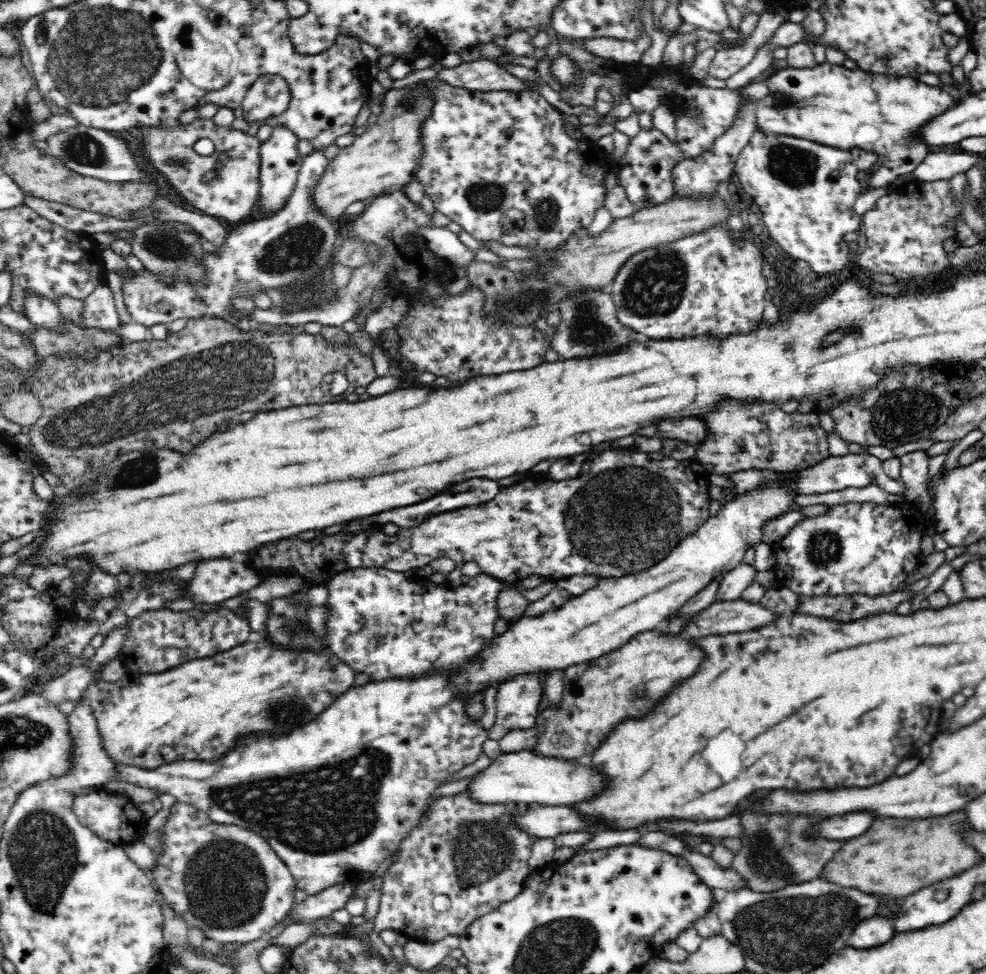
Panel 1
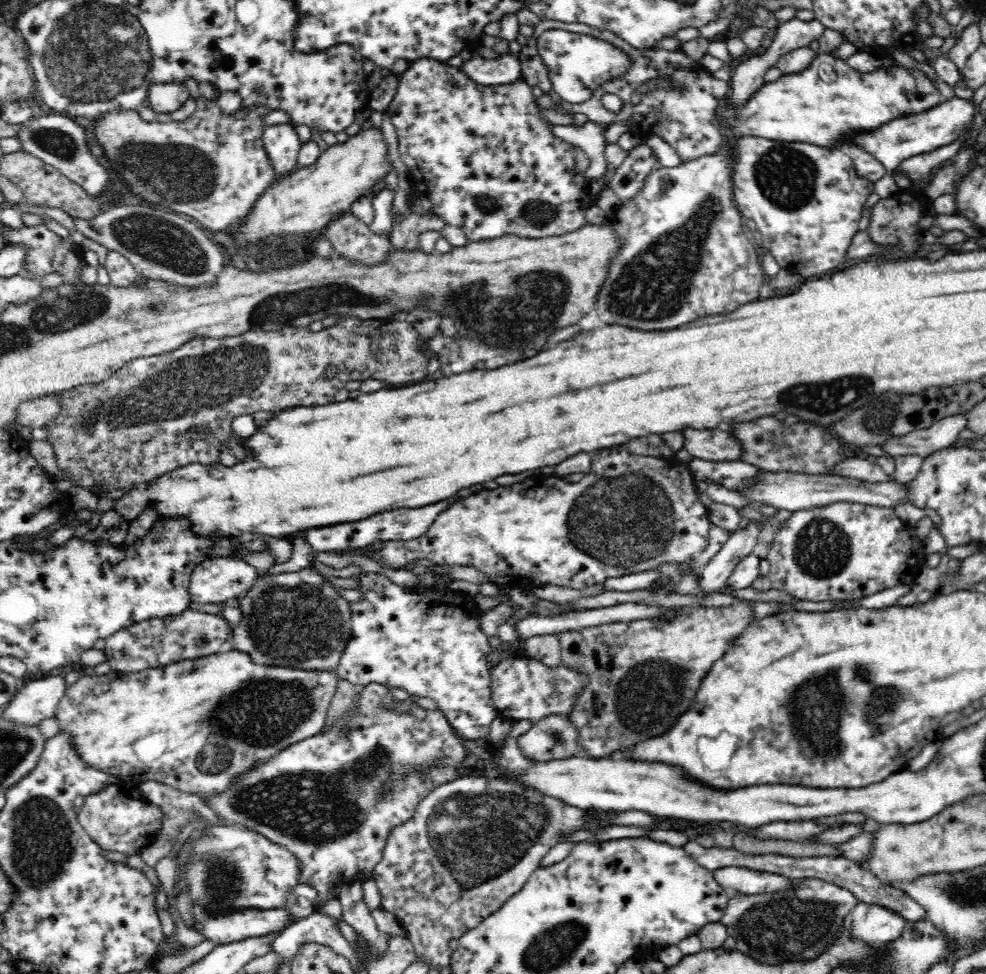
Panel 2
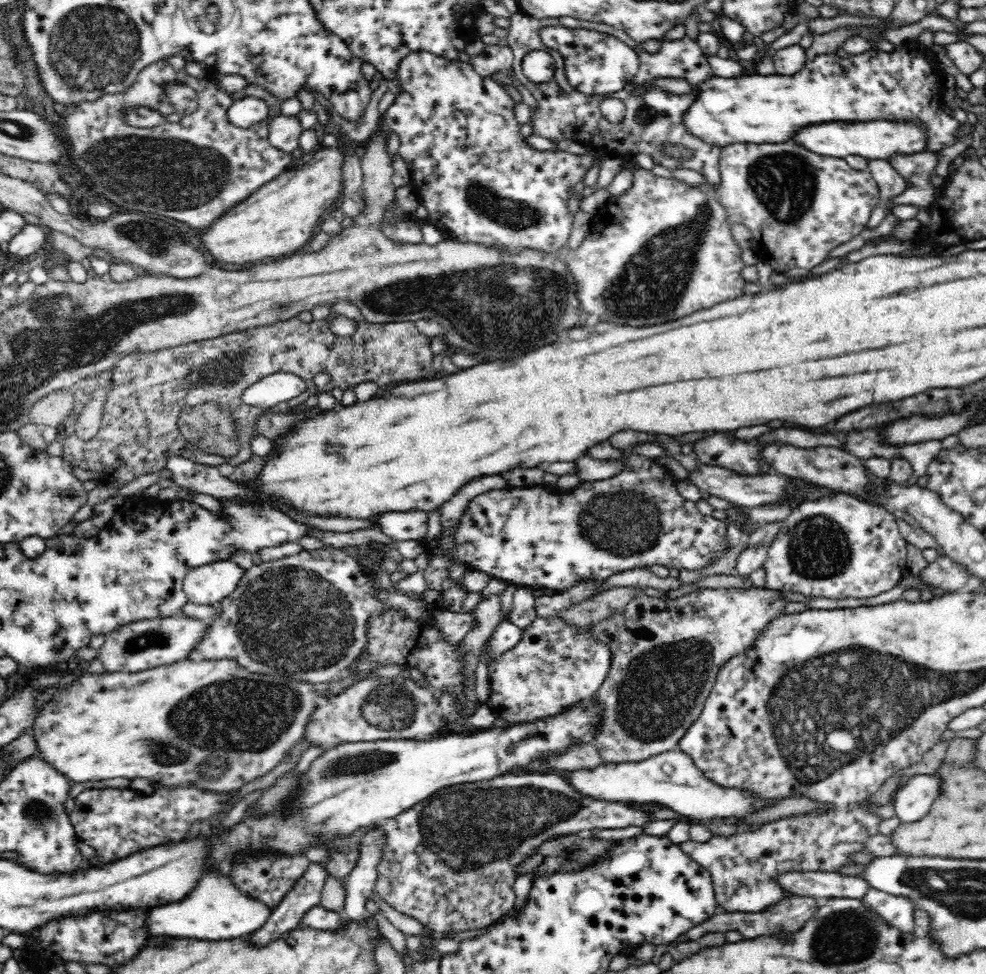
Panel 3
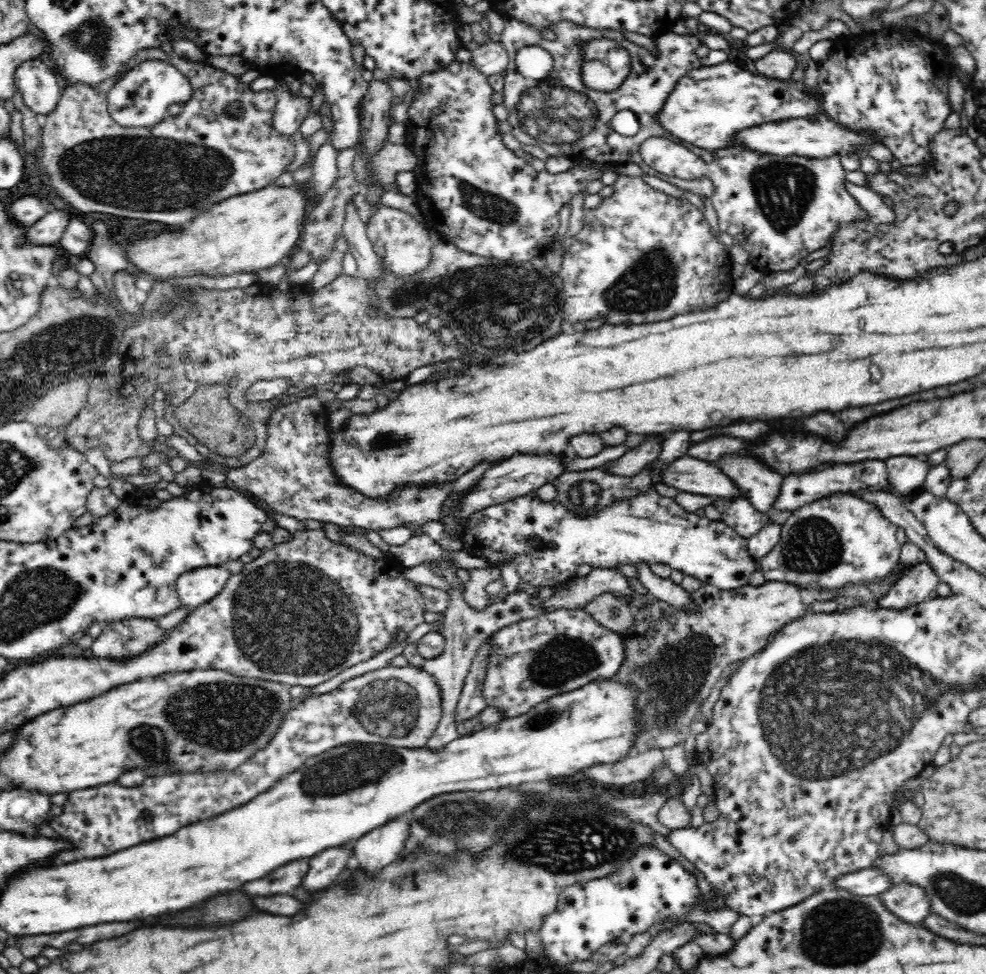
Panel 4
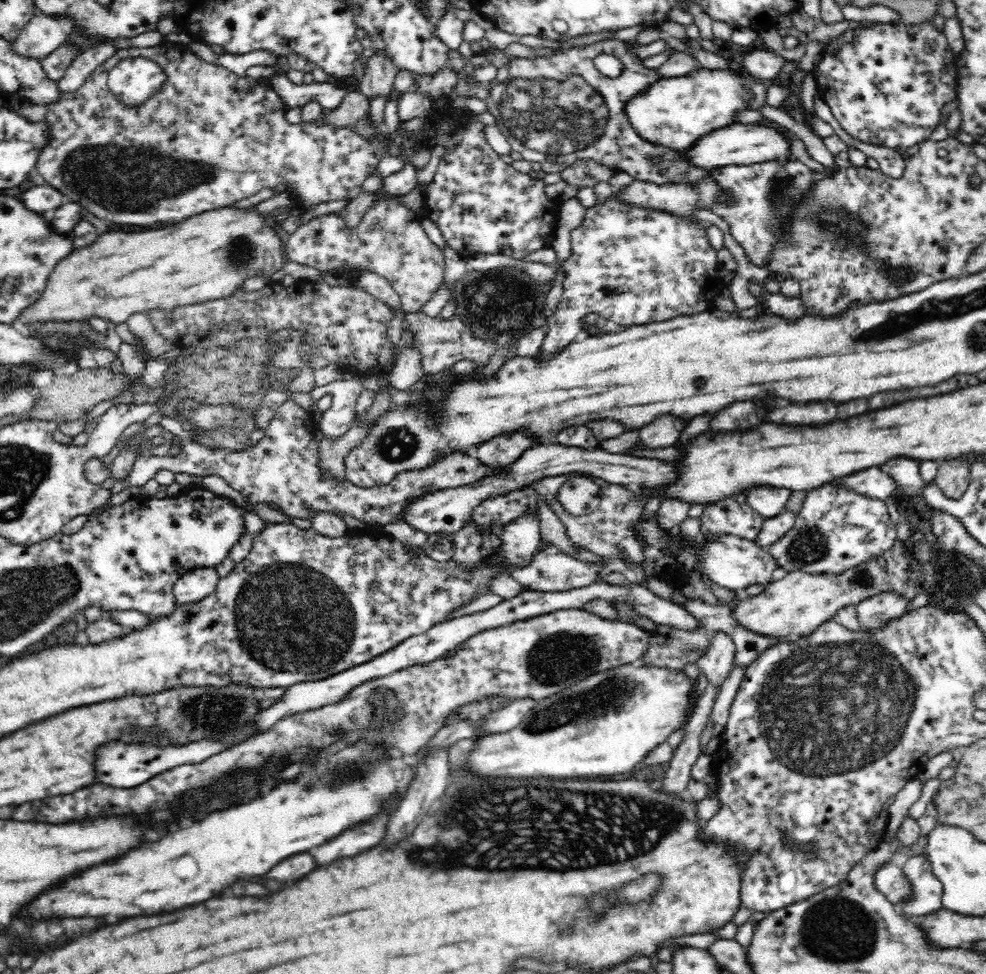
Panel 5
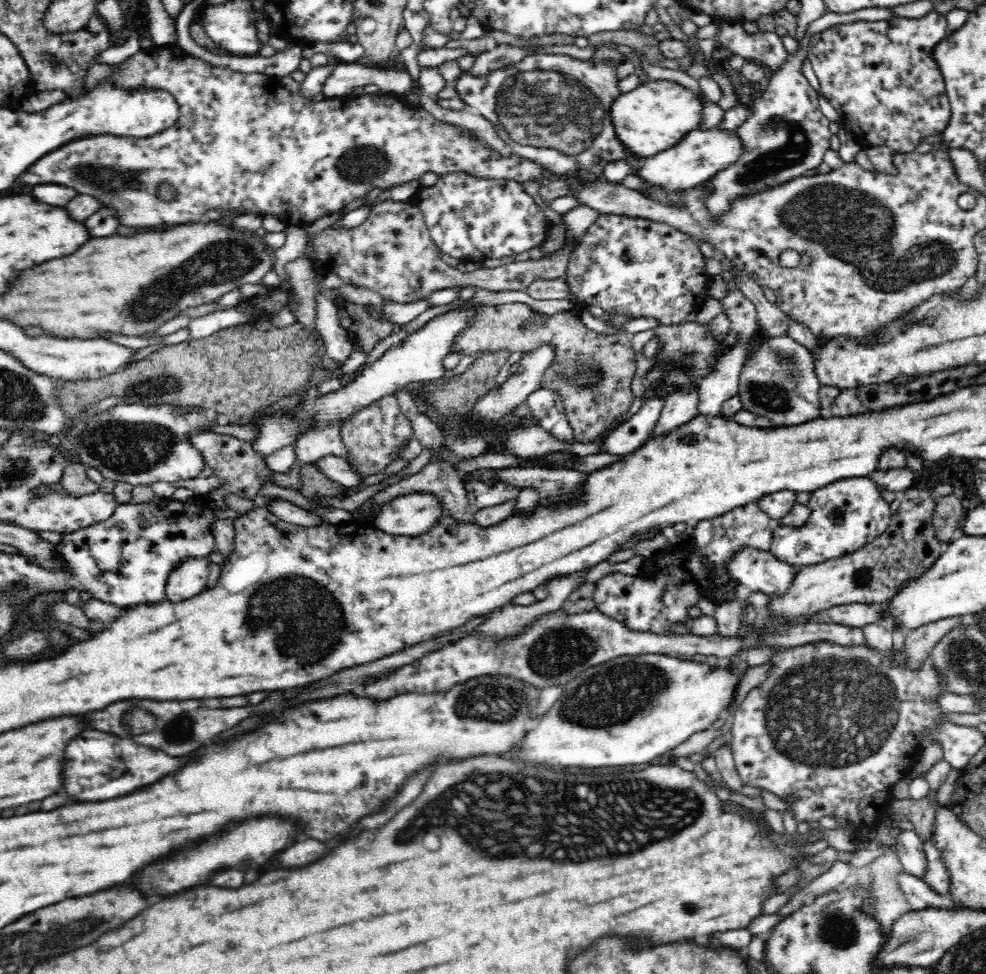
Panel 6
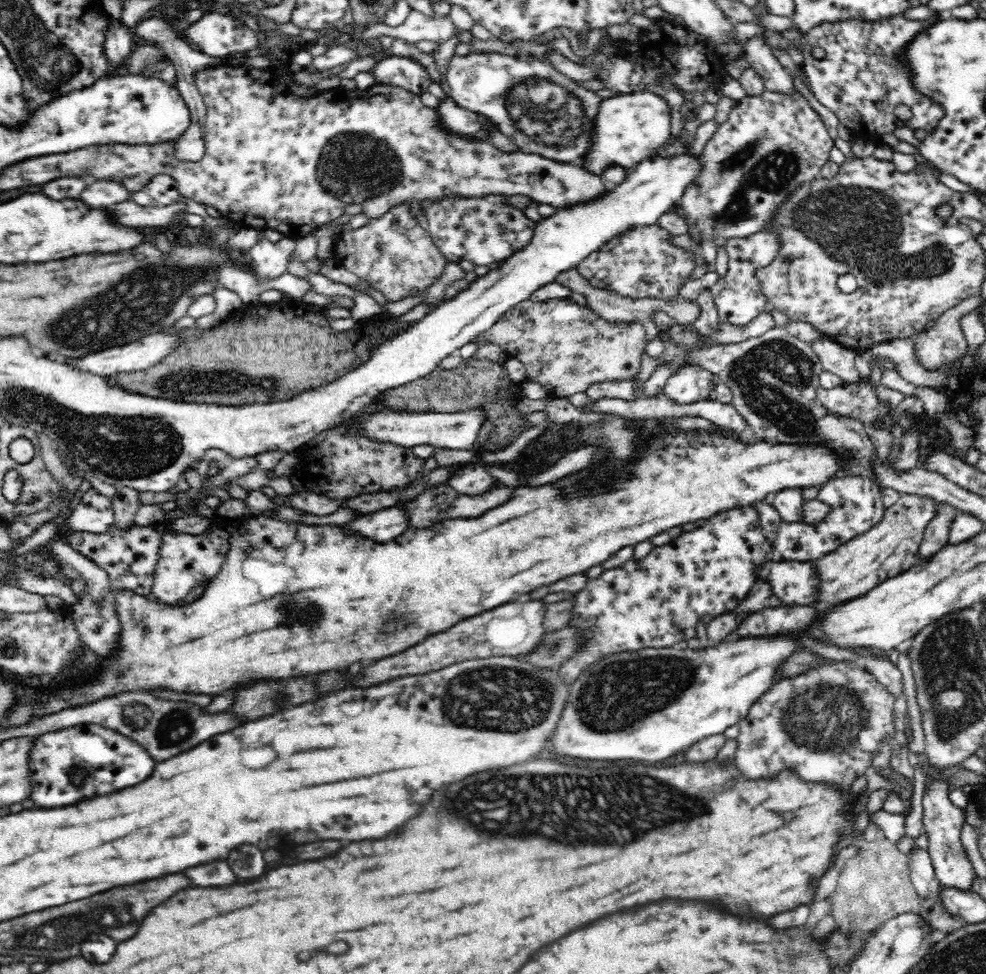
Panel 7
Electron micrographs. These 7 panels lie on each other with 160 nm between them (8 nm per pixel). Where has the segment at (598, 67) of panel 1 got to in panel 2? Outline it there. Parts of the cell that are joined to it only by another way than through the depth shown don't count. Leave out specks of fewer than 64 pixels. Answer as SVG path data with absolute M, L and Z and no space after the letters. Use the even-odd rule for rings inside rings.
M542 19L532 28L534 34L526 37L526 44L520 44L520 50L517 53L520 61L520 81L524 81L530 88L538 86L543 94L548 94L556 105L562 106L571 113L585 114L588 121L602 125L602 127L606 127L606 130L612 124L622 123L627 126L626 132L634 134L640 141L646 142L650 135L660 136L668 148L674 149L679 154L684 163L702 155L717 155L717 152L720 151L725 140L722 133L720 133L719 119L716 119L716 111L714 110L718 110L718 106L722 106L724 98L729 96L731 84L729 81L717 79L712 73L706 71L700 60L698 61L685 53L682 47L674 51L656 46L650 49L634 48L612 31L601 30L581 22ZM550 28L561 28L572 32L590 32L590 34L599 33L602 40L614 44L616 48L621 48L631 58L634 69L631 69L620 80L604 84L599 93L594 94L586 102L568 102L554 90L549 77L550 70L537 49L537 39L546 30L551 30ZM656 76L669 76L669 78L678 79L687 89L683 93L672 91L672 89L656 89L645 94L638 104L634 104L630 98L633 88L642 84L644 80L650 80L650 78L656 78ZM606 93L617 94L623 100L623 107L619 113L610 113L602 105L600 96L604 96Z

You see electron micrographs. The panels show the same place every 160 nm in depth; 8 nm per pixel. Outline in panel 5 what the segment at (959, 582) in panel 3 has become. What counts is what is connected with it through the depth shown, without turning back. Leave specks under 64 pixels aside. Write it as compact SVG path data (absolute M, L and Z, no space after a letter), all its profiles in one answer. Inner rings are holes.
M892 592L880 593L854 605L857 619L864 630L876 630L891 620L900 618L908 606L908 600Z

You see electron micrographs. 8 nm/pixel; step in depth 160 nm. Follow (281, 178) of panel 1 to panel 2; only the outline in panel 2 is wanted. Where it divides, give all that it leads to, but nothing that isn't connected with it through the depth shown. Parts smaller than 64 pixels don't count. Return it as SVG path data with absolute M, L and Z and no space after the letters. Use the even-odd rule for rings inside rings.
M294 124L266 126L263 132L263 145L277 176L288 175L298 168L297 158L302 142Z

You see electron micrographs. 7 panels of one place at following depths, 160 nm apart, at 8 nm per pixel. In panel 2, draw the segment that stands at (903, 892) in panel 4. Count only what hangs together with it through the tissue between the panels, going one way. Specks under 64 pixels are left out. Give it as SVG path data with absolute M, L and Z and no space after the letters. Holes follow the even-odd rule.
M858 900L852 908L851 934L866 942L888 942L900 938L907 920L895 910L881 904Z

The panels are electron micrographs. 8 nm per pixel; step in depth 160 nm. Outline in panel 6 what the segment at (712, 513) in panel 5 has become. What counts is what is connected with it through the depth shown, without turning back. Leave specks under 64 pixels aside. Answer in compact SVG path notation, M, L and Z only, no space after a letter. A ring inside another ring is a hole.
M757 502L733 508L712 520L698 521L690 538L682 542L683 550L673 554L673 560L668 564L668 572L654 570L650 574L646 570L640 571L640 574L630 575L614 571L594 582L592 610L612 617L630 628L630 631L674 635L670 630L671 626L686 624L689 618L688 609L697 606L702 598L711 600L718 606L728 600L726 595L729 591L735 594L738 584L729 575L729 560L737 550L746 547L768 551L773 540L774 526L779 523L775 519L770 519Z

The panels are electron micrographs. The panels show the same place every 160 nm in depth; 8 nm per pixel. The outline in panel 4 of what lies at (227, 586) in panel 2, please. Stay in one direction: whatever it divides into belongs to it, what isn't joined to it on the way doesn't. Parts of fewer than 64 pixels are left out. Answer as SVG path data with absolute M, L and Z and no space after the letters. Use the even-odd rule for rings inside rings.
M223 565L195 568L177 578L177 593L182 606L194 608L213 599L230 578Z

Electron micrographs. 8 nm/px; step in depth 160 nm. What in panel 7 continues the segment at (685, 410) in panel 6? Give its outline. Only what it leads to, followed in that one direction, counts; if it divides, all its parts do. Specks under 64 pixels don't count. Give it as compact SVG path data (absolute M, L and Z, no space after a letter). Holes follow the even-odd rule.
M684 364L666 382L665 393L674 401L680 403L700 402L710 398L715 387L712 372L698 364Z

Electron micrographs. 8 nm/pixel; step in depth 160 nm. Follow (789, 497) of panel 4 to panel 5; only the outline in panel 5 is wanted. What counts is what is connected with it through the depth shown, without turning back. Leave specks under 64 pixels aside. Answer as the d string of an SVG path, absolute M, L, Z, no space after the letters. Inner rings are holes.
M872 467L844 478L836 479L836 484L845 484L848 488L870 498L886 500L895 496L897 485L895 480L879 467Z

